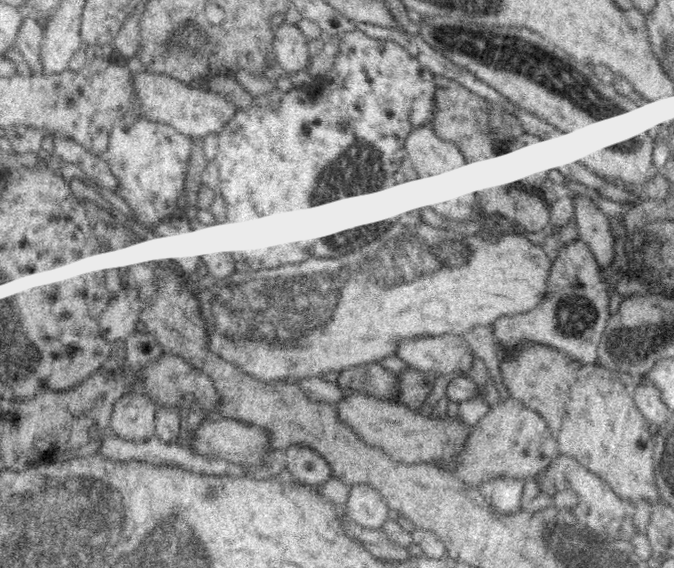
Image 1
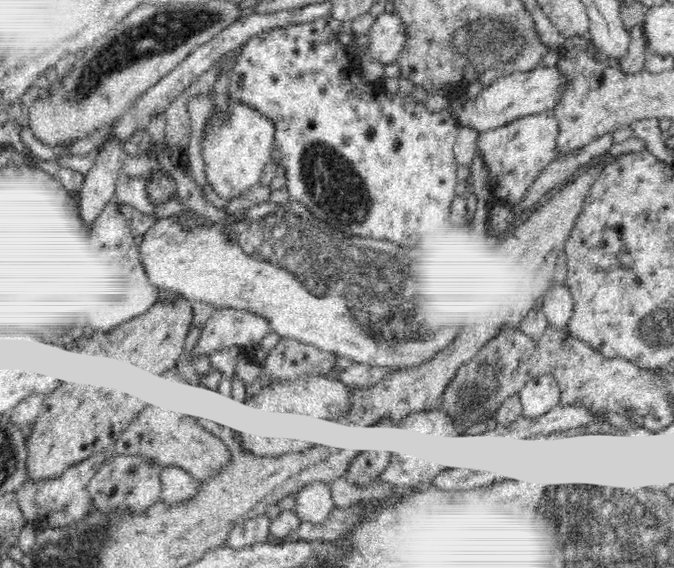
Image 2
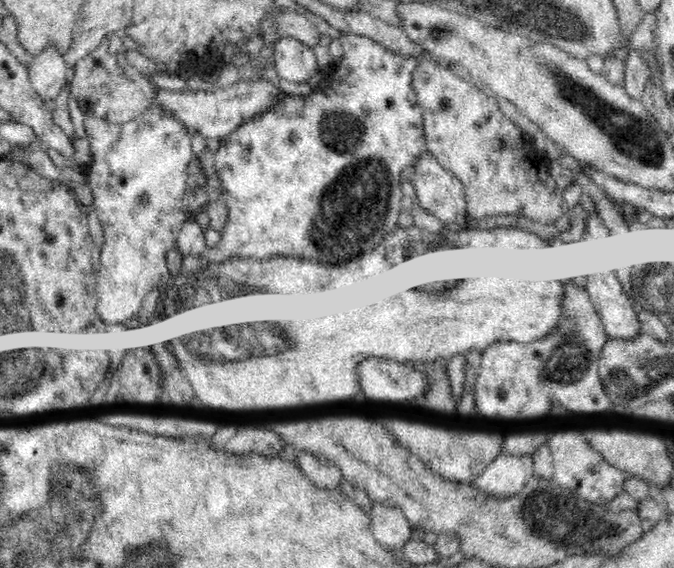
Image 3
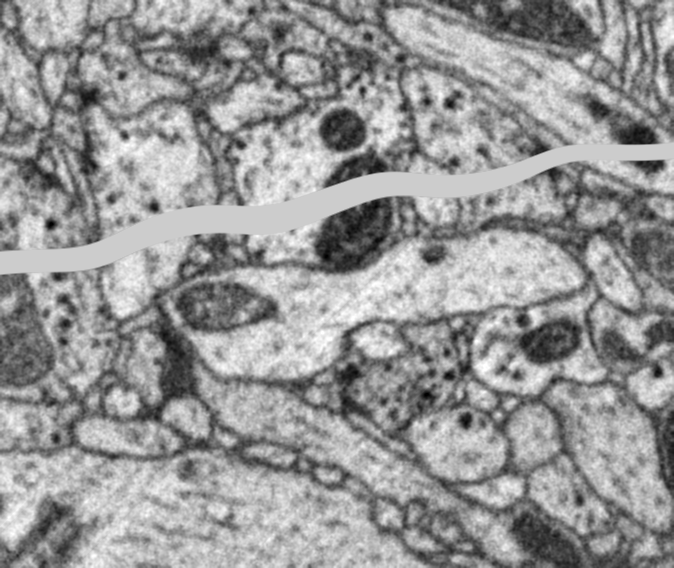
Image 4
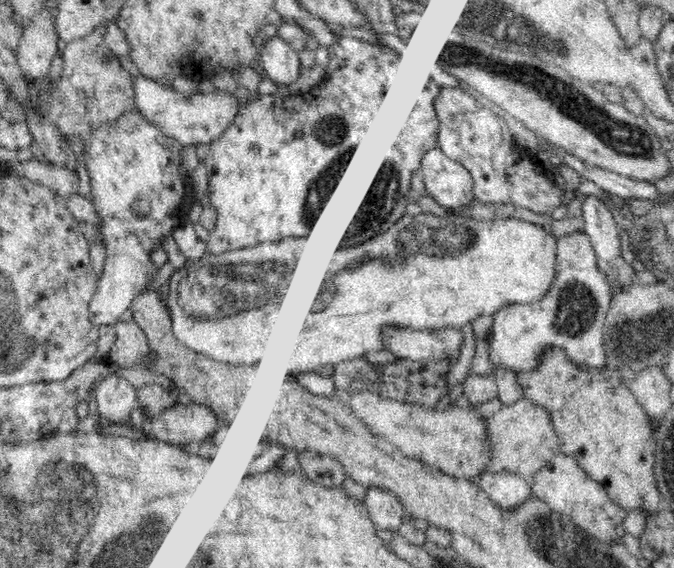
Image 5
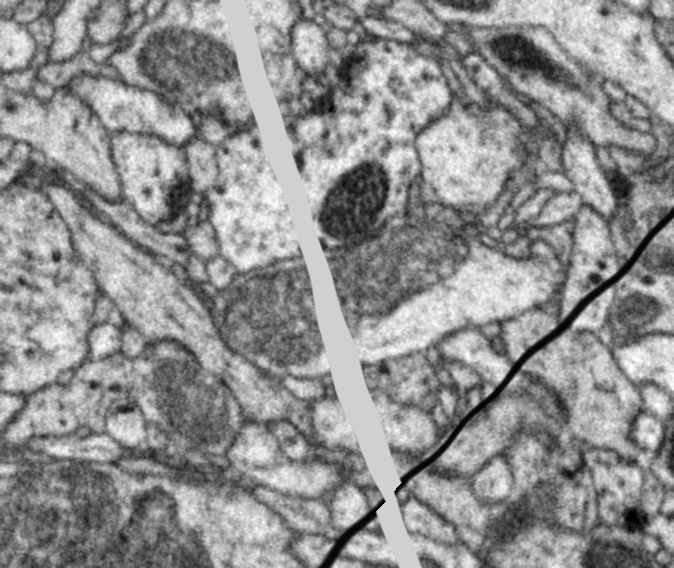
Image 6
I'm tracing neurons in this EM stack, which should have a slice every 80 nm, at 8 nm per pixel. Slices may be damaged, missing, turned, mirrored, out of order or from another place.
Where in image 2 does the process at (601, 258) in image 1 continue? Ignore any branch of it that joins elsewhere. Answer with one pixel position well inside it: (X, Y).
(97, 188)

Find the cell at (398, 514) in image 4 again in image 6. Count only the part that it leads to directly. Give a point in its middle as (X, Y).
(349, 508)

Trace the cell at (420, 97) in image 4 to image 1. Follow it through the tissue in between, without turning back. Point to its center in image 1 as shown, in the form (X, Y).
(461, 117)

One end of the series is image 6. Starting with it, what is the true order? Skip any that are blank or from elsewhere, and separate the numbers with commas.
6, 2, 1, 5, 3, 4

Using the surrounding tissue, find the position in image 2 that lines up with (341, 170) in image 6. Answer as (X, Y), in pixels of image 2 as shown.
(353, 155)

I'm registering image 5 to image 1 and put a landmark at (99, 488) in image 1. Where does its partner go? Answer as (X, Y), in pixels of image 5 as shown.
(85, 468)

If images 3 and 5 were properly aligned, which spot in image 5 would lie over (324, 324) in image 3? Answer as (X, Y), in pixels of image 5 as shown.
(335, 283)

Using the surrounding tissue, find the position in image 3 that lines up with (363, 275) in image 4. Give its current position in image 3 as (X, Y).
(355, 275)

